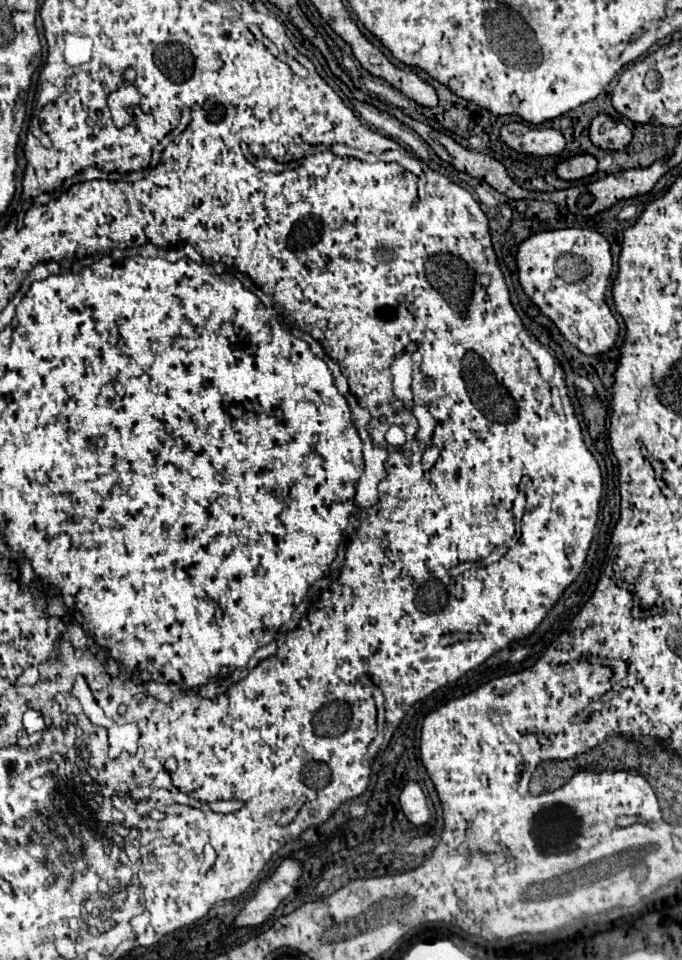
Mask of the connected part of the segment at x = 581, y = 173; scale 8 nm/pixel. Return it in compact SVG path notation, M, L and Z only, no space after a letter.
M576 155L568 161L562 161L558 167L556 167L556 175L560 179L566 179L566 181L574 181L574 179L582 179L582 177L588 177L596 171L596 159L592 155Z

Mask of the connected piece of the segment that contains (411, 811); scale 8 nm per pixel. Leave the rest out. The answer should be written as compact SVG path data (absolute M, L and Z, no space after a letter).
M408 781L400 793L402 811L414 825L424 825L430 819L430 811L426 807L426 797L416 781Z

